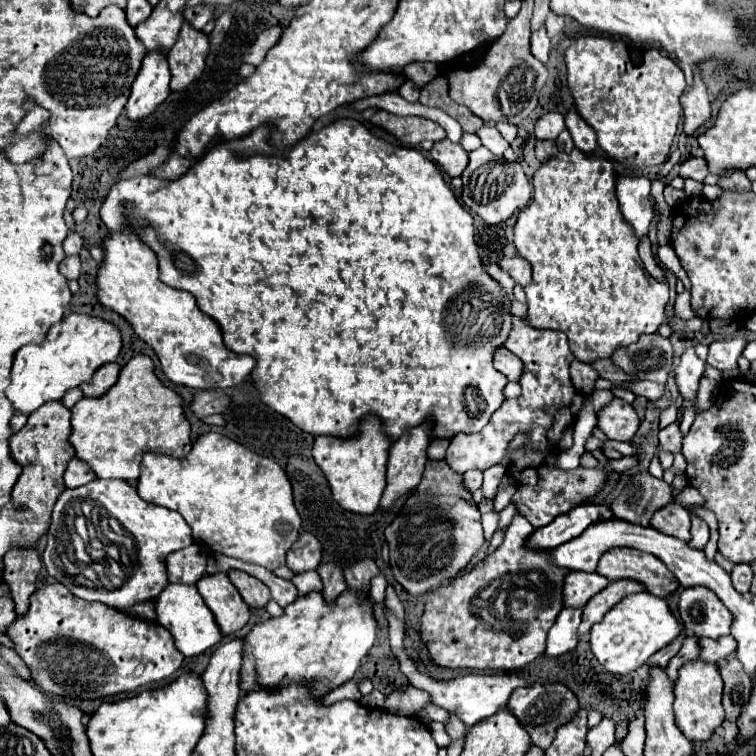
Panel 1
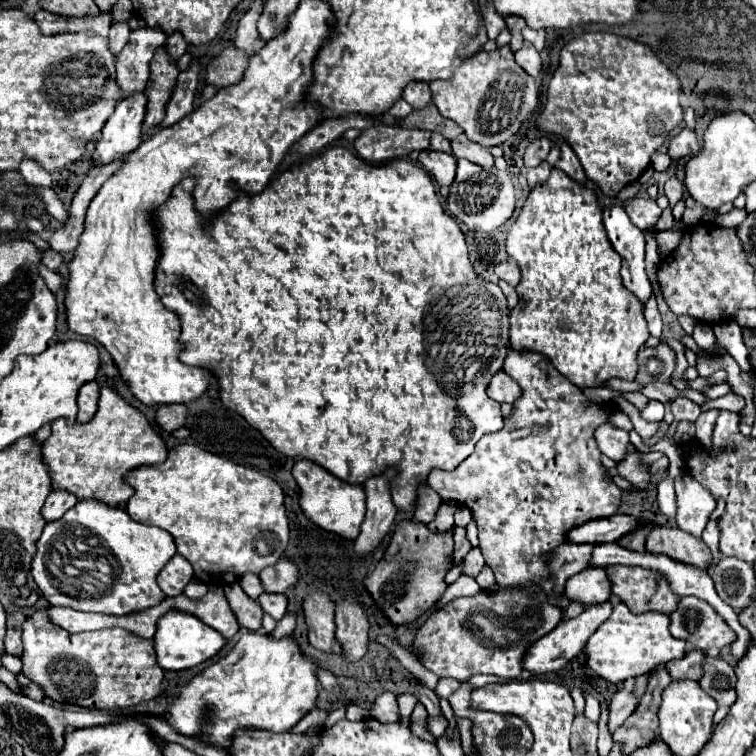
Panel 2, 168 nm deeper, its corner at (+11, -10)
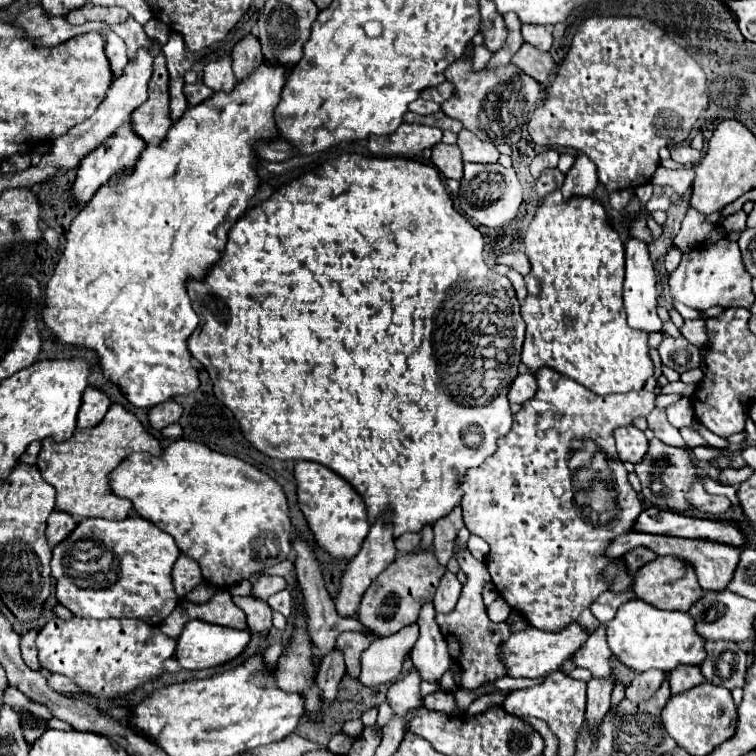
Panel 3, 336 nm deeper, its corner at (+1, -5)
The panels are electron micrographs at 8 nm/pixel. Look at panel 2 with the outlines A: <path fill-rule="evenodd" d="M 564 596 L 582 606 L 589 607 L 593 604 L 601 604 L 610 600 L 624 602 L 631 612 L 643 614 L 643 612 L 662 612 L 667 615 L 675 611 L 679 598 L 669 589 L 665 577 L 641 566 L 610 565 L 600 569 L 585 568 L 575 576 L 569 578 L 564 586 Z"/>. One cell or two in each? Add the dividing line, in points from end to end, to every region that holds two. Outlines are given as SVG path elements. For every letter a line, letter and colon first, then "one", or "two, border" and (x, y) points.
A: two, border (606, 567), (606, 576), (613, 597)

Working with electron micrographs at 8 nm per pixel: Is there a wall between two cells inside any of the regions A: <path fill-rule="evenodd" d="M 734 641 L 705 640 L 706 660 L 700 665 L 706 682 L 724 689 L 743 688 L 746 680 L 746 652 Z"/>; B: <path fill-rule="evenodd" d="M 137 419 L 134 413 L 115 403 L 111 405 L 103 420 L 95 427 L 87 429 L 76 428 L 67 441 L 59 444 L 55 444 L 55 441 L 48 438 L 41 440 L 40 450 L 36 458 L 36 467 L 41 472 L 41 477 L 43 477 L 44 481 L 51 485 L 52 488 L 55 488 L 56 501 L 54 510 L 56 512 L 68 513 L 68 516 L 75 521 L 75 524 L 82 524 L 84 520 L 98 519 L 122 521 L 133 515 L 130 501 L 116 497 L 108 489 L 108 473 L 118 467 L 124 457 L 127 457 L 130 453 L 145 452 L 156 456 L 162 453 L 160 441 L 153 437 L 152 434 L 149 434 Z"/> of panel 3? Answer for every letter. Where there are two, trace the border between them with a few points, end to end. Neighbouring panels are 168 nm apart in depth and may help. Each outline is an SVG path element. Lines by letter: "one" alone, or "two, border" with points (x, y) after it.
A: one
B: one

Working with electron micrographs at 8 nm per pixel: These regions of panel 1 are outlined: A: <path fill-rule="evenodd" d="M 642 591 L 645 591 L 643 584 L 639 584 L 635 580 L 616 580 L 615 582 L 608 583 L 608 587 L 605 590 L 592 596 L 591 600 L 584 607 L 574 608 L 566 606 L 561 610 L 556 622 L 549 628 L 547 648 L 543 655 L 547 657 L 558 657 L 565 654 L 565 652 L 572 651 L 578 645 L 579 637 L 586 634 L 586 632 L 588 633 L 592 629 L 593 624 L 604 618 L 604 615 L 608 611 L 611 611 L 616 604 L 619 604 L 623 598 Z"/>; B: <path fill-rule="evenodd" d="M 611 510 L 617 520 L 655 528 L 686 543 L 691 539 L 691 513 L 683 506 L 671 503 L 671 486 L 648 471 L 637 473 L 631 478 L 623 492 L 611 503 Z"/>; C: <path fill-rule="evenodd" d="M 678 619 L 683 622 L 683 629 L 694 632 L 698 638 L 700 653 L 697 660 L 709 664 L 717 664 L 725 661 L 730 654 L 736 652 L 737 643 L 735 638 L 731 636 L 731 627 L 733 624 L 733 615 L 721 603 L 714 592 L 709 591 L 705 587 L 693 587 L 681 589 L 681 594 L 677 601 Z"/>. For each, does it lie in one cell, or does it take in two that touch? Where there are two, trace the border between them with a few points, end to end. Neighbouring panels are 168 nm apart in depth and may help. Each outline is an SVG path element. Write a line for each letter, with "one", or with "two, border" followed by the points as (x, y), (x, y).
A: two, border (583, 607), (576, 631), (578, 637)
B: two, border (671, 503), (667, 503), (653, 515), (650, 520), (651, 526)
C: two, border (730, 635), (723, 635), (715, 639), (702, 636), (698, 639)

